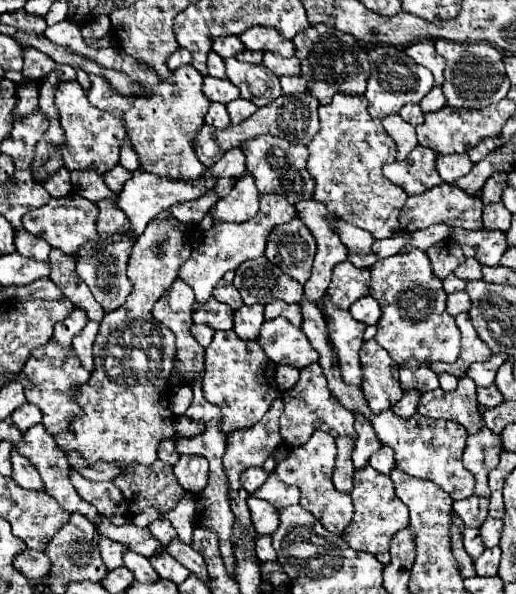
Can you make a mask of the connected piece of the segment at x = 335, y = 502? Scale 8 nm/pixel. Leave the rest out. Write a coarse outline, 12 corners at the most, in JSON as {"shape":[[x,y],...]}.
{"shape":[[314,431],[276,475],[336,535],[352,521],[350,495],[334,489],[334,439]]}

